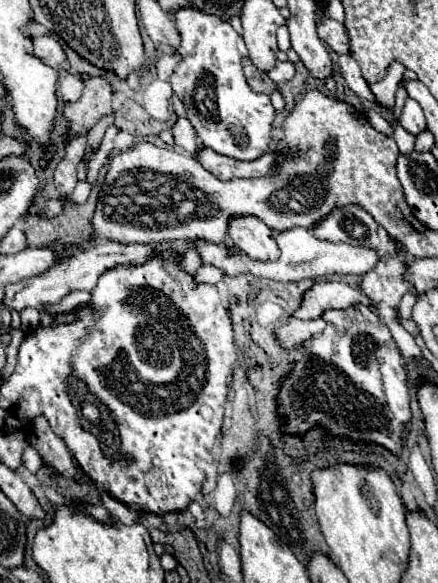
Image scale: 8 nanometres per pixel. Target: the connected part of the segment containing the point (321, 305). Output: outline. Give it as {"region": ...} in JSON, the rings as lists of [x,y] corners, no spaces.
{"region":[[[317,282],[305,296],[299,310],[293,314],[295,318],[309,320],[319,318],[327,310],[347,310],[349,306],[363,304],[373,310],[373,302],[359,288],[343,284],[343,282]]]}

